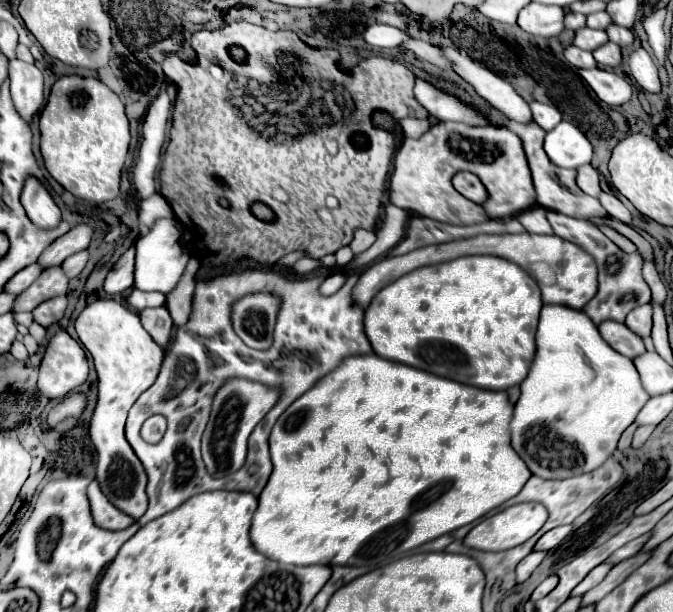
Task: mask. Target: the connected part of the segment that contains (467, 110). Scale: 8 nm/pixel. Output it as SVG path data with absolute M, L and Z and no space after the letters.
M416 79L414 93L416 93L416 99L438 121L464 121L466 125L490 125L482 113L478 113L470 105L462 103L460 99L456 99L440 89L436 89L434 85L430 85L422 79Z

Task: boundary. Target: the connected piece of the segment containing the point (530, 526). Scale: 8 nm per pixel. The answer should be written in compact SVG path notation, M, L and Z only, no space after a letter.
M540 503L512 505L480 521L466 537L464 545L480 551L506 551L530 539L548 519Z

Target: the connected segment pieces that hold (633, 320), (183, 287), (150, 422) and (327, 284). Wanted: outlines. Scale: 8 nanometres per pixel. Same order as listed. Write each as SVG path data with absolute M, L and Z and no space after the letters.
M642 305L642 307L632 309L624 323L626 323L626 327L630 331L636 331L642 339L648 337L650 329L652 329L652 307L650 305Z
M196 257L190 259L188 267L186 267L186 273L184 277L180 279L176 291L172 291L168 297L166 297L166 309L170 311L172 319L174 319L174 325L186 325L188 319L190 319L190 311L192 311L192 293L194 293L194 273L198 271L200 263Z
M152 415L142 425L142 437L148 443L158 443L166 433L166 419L162 415Z
M336 271L336 273L332 273L330 277L324 279L324 283L320 285L320 293L322 295L332 295L344 285L344 281L346 281L346 273L344 271Z

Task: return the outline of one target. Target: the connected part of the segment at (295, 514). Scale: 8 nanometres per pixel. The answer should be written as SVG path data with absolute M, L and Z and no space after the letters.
M374 353L346 357L332 373L322 377L276 421L270 435L270 455L274 471L264 487L264 493L260 493L258 497L258 509L252 519L250 541L258 553L290 565L388 565L402 557L406 551L484 517L488 511L500 507L516 493L520 493L532 473L510 445L510 421L512 405L506 391L468 387L402 363L386 361Z

